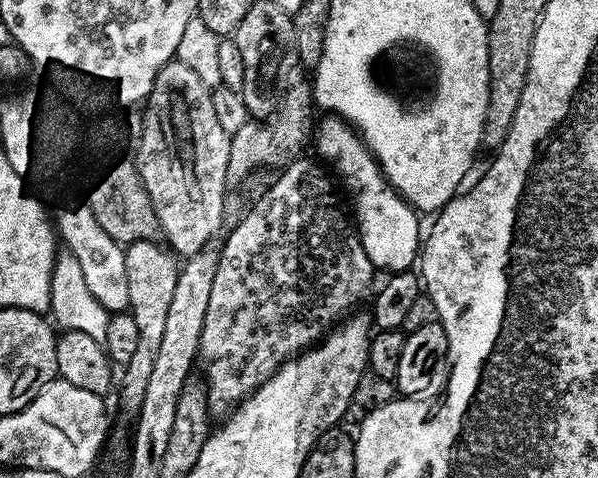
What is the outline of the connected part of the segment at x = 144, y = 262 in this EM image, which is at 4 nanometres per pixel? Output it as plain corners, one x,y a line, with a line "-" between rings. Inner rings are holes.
138,239
125,247
125,274
129,280
129,310
133,321
137,321
137,349
133,358
122,368
123,380
118,380
119,407
129,417
135,417
141,409
145,389
152,375
153,361
161,349
165,334
165,320
169,305
173,302
173,289
177,289
180,260
162,242
155,239

